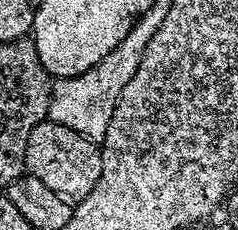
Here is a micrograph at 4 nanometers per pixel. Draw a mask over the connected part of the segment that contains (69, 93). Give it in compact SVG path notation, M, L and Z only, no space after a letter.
M137 23L128 30L126 39L119 48L110 50L100 65L95 65L76 77L58 78L51 86L48 118L62 122L65 127L69 127L69 131L77 131L77 135L85 135L91 141L102 143L105 131L109 131L109 119L113 119L113 111L119 102L121 91L129 83L129 79L133 79L149 39L153 39L154 34L153 25Z

